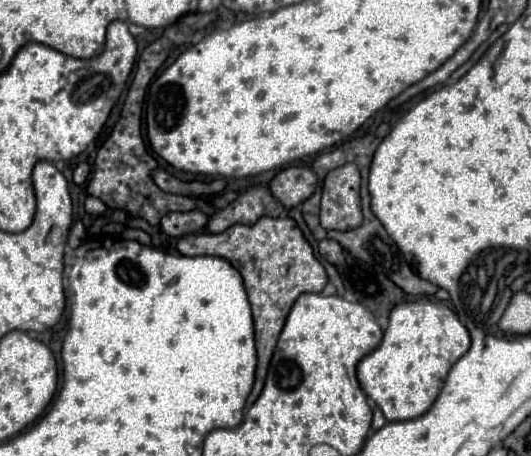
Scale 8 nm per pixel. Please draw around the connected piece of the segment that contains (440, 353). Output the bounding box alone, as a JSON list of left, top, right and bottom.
[357,297,469,421]

